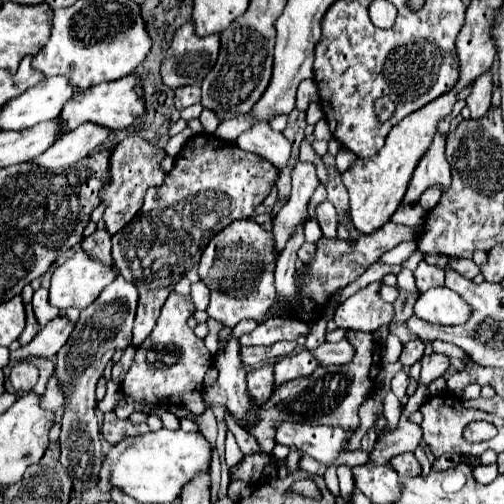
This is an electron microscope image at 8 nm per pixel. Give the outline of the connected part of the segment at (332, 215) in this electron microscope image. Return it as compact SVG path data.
M329 201L321 203L321 205L317 207L317 217L315 217L315 219L319 221L319 227L321 227L321 231L323 231L323 235L325 235L327 239L335 239L335 237L337 237L339 215L337 215L333 203L329 203Z

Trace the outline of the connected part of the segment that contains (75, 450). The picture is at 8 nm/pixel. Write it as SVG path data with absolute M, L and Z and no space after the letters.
M117 275L117 279L107 285L103 289L103 293L85 309L81 311L81 317L69 337L69 341L61 347L61 351L57 353L57 363L55 363L55 371L57 377L63 381L65 389L67 389L67 403L65 403L65 413L61 417L61 465L65 467L67 475L73 481L73 489L77 493L87 491L91 485L97 483L99 479L99 469L103 465L103 451L101 451L101 439L99 439L99 425L97 425L97 417L95 417L95 385L97 379L103 375L105 365L109 363L109 359L113 357L113 353L117 349L127 349L129 347L129 339L133 337L133 321L135 321L135 309L137 309L137 289L127 283L121 275Z

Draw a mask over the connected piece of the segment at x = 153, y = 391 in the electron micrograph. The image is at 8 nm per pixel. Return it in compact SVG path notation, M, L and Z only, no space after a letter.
M175 291L169 295L155 329L139 345L135 361L125 375L121 387L127 397L147 405L183 405L195 415L201 415L205 411L201 399L203 377L213 365L213 357L207 351L203 339L199 339L187 325L187 319L193 315L193 311L195 307L191 303L191 297L181 297Z

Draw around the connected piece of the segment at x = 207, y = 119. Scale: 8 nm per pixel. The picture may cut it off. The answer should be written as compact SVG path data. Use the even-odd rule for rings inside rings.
M203 109L199 121L203 123L203 127L205 127L207 133L213 133L217 129L217 125L219 125L219 117L213 111L209 111L209 109Z

